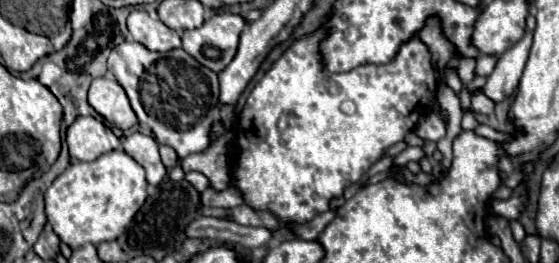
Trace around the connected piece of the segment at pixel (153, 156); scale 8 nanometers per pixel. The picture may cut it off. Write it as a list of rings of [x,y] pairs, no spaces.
[[[132,133],[124,139],[122,149],[146,169],[146,179],[150,185],[160,185],[160,181],[166,175],[166,169],[160,161],[158,143],[154,137],[142,135],[142,133]]]

